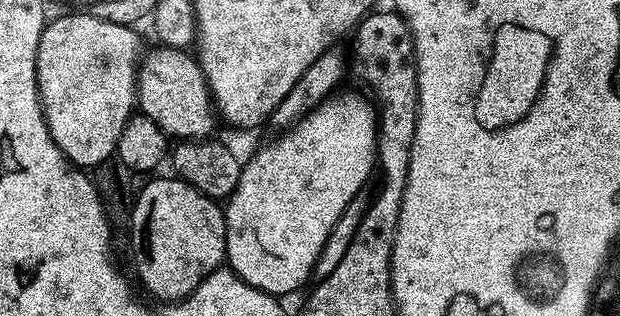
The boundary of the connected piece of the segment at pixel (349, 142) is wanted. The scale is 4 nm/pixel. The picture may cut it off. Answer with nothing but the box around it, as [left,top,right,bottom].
[224,91,378,297]

